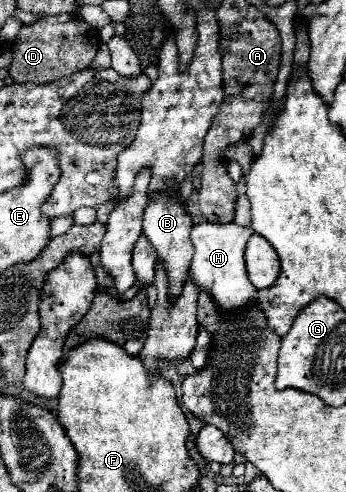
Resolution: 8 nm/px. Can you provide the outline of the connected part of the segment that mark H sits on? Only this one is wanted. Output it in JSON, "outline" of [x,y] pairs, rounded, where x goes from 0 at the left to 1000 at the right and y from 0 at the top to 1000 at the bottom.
{"outline":[[[575,453],[552,465],[552,494],[564,502],[564,518],[552,530],[546,563],[575,583],[575,591],[592,591],[627,632],[639,636],[673,636],[697,632],[708,624],[725,624],[743,612],[743,587],[725,579],[708,547],[708,498],[720,482],[731,478],[731,465],[697,461],[685,453],[656,457],[621,457],[621,453]]]}

